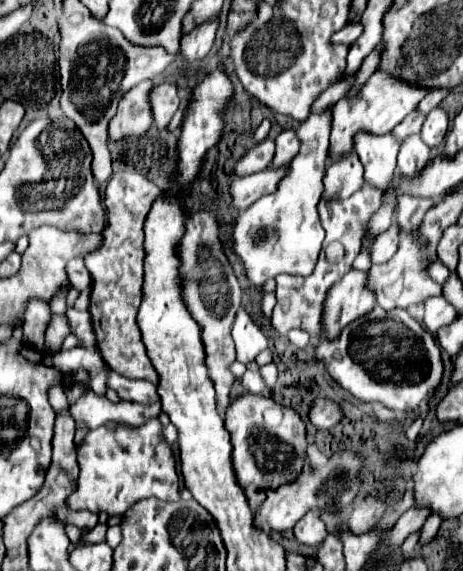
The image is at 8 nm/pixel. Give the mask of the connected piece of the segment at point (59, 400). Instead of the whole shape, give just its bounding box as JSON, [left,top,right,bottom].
[49,385,69,413]

